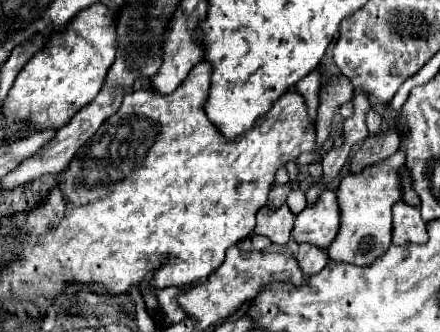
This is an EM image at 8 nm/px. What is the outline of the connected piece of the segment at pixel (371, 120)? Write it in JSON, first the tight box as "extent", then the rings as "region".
{"extent":[366,108,381,135],"region":[[[371,108],[366,117],[366,125],[369,131],[369,135],[377,135],[377,133],[379,133],[380,131],[381,124],[381,117],[379,117],[379,115],[377,115],[377,113],[375,113],[375,111],[373,111],[373,109]]]}

